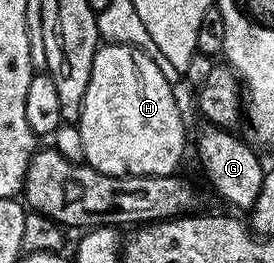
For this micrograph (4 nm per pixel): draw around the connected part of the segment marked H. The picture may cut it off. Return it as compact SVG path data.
M117 42L98 45L95 64L91 64L87 96L83 96L81 121L76 123L79 136L83 136L83 152L88 166L107 176L163 176L174 173L185 154L185 122L181 119L181 106L173 90L174 83L159 72L151 56Z

